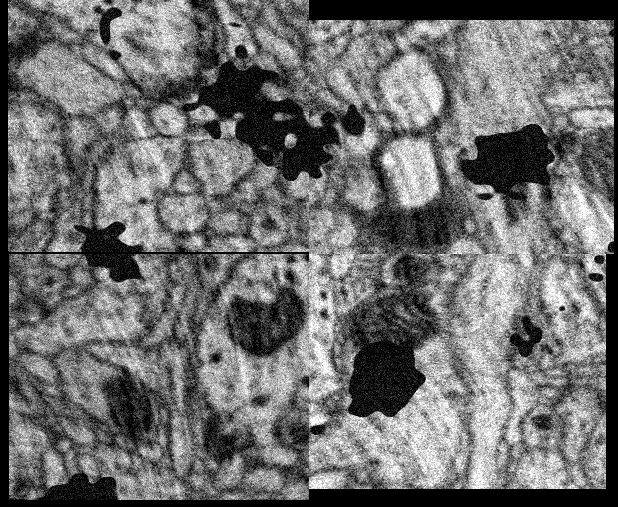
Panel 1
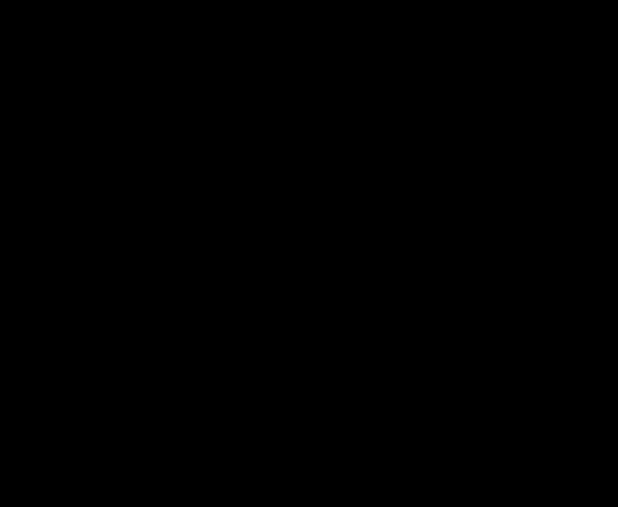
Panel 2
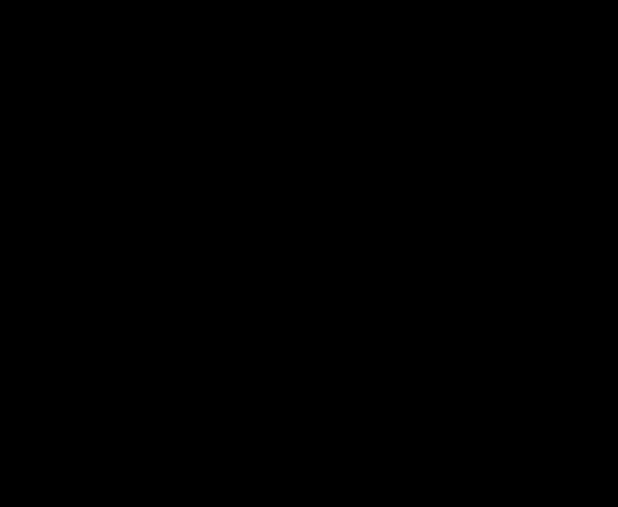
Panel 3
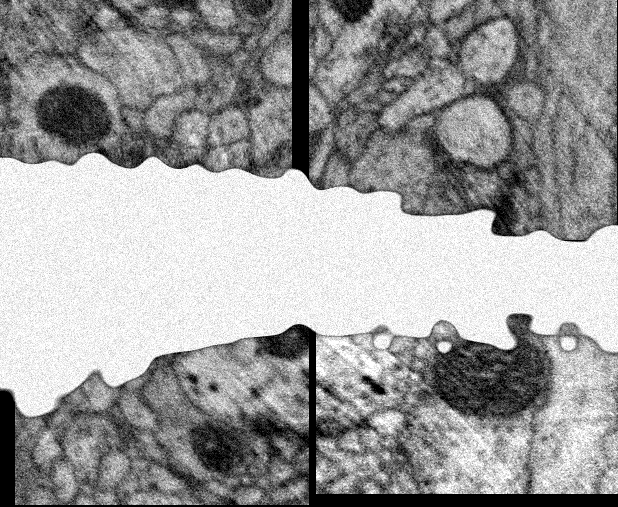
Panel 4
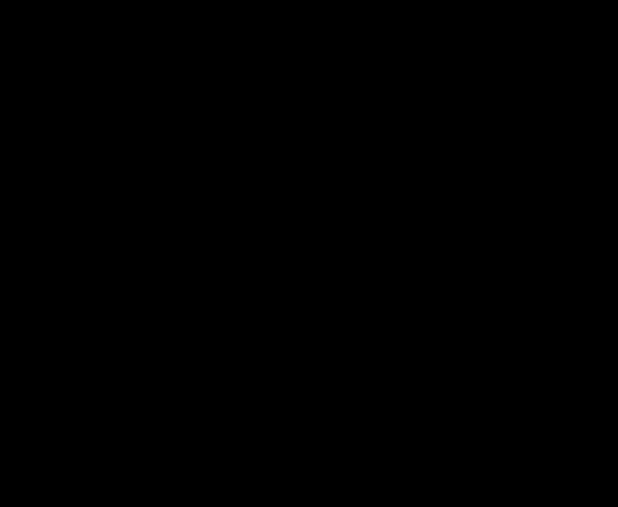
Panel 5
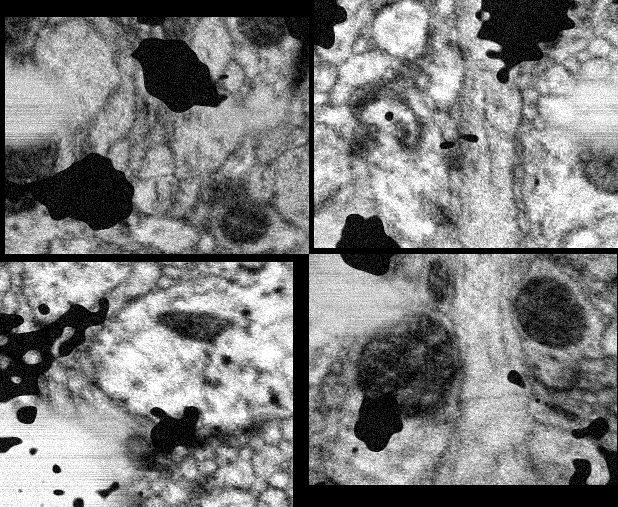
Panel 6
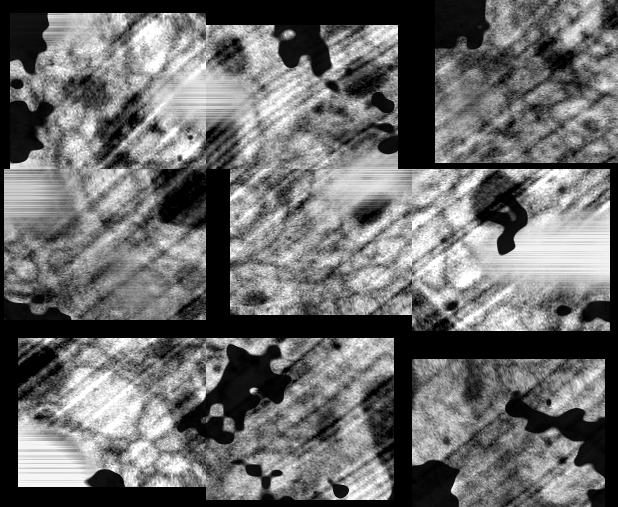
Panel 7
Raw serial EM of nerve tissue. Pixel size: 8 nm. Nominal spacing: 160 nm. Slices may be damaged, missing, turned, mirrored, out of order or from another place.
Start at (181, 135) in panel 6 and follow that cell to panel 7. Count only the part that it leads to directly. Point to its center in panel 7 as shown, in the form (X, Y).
(425, 240)

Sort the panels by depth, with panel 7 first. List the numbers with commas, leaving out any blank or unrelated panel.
7, 6, 4, 1

